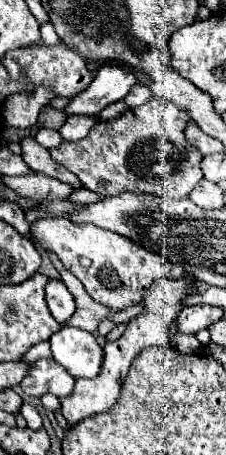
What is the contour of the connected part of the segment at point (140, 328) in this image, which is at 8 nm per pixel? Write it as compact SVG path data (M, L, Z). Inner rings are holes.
M186 276L180 280L156 280L148 290L146 296L142 300L142 304L146 306L146 312L140 314L138 318L132 318L126 332L112 344L104 346L104 364L102 364L102 372L92 378L92 380L76 380L74 390L70 396L60 400L62 406L62 414L68 420L70 426L76 426L82 418L88 418L90 414L98 414L98 412L106 412L114 406L114 402L118 400L122 382L130 370L130 362L138 356L140 350L148 348L148 346L168 346L170 344L170 334L168 334L168 326L174 320L174 316L180 310L180 300L186 296L186 284L194 282L194 278Z

